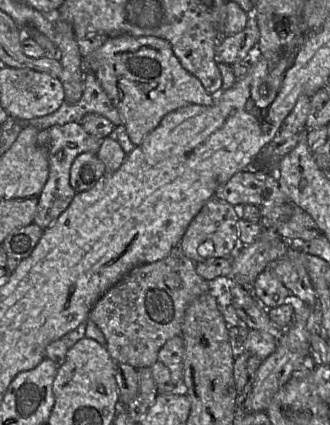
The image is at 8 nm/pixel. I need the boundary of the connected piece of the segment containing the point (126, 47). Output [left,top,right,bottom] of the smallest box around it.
[84,35,214,146]

